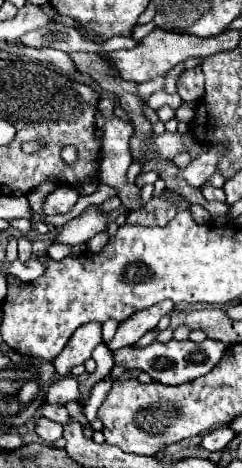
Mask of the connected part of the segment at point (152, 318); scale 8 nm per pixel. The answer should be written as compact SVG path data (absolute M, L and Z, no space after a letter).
M160 301L144 311L138 311L136 315L128 317L124 323L120 323L114 339L108 343L108 349L110 351L116 351L116 349L122 349L122 347L128 347L128 345L134 345L142 335L146 335L148 331L152 331L158 321L170 313L174 309L174 303L172 301Z

